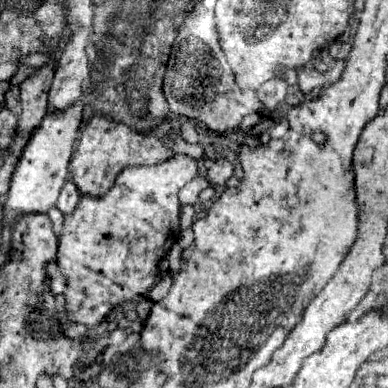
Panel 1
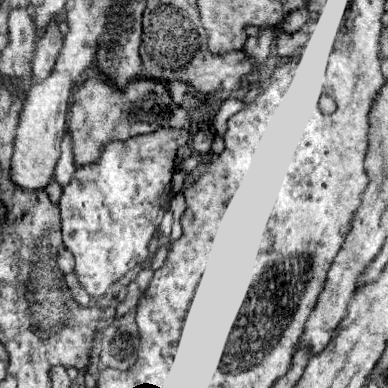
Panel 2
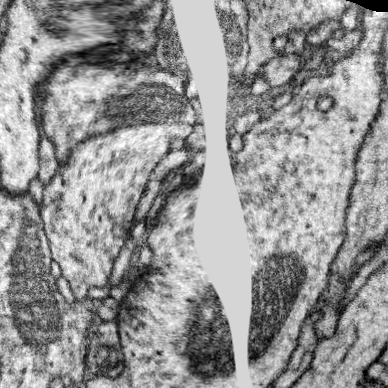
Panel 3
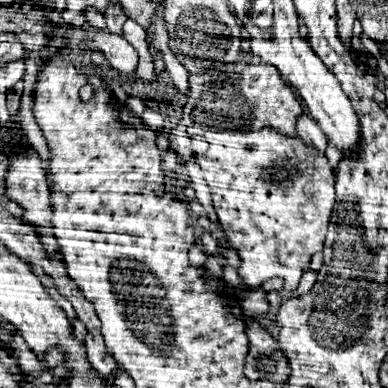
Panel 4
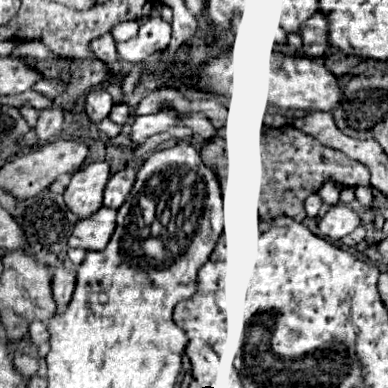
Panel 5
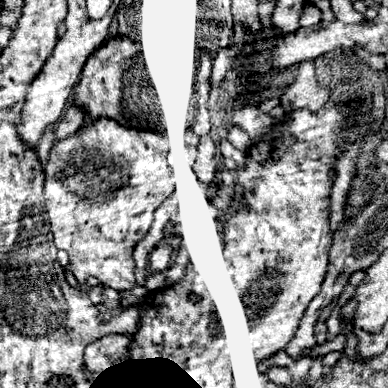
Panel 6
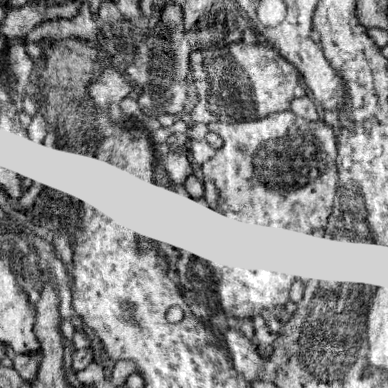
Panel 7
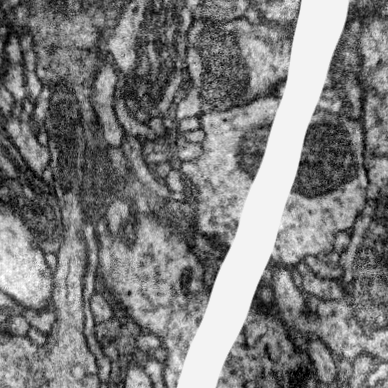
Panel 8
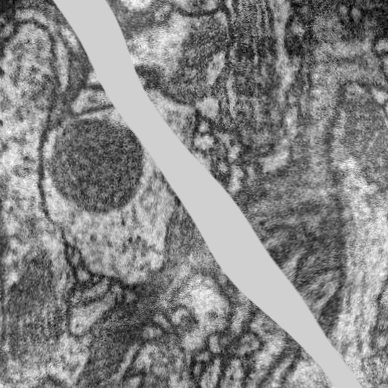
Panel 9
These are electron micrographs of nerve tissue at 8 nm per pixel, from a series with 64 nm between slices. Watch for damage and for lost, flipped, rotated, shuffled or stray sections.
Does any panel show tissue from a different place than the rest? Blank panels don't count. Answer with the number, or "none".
5

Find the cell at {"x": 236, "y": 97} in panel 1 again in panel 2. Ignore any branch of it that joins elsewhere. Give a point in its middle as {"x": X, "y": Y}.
{"x": 174, "y": 46}

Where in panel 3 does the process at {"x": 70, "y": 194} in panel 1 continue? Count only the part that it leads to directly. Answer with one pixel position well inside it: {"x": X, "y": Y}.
{"x": 48, "y": 164}

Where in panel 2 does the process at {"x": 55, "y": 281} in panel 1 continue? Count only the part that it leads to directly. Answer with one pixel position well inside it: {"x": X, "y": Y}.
{"x": 66, "y": 262}

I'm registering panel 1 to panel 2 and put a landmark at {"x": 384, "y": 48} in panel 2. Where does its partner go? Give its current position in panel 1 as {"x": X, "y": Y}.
{"x": 383, "y": 86}

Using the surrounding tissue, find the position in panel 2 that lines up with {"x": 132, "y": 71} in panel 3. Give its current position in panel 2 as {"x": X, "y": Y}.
{"x": 129, "y": 71}

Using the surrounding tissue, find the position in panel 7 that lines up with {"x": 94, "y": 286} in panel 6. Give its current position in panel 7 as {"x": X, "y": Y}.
{"x": 270, "y": 319}

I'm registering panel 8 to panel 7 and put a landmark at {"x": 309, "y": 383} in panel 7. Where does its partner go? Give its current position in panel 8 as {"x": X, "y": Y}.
{"x": 354, "y": 335}

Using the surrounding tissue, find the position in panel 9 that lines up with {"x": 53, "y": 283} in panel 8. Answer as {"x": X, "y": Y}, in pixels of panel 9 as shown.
{"x": 387, "y": 269}

